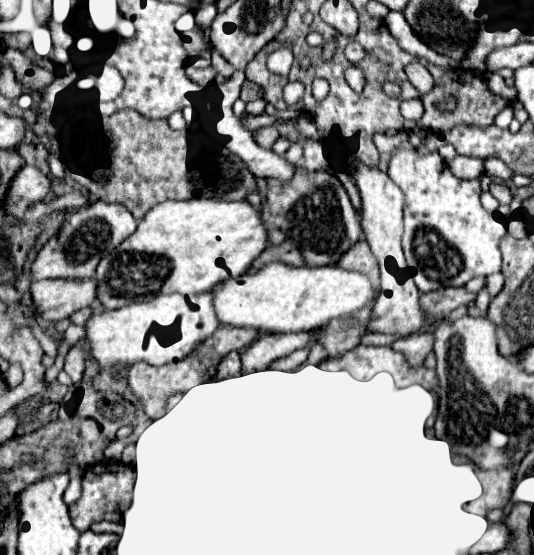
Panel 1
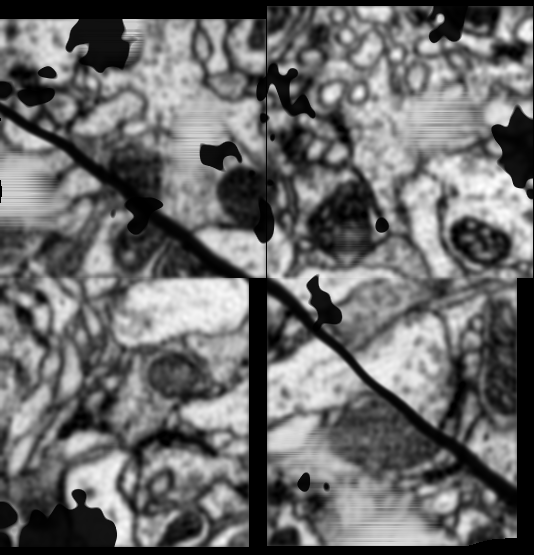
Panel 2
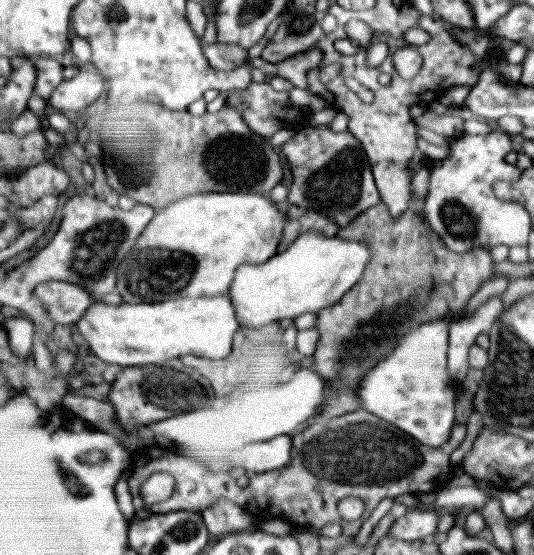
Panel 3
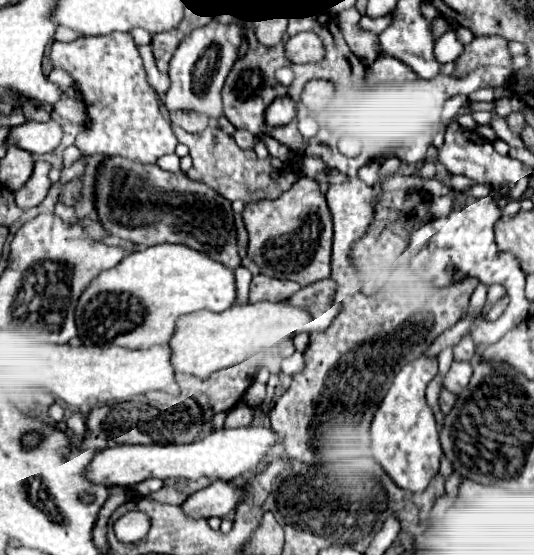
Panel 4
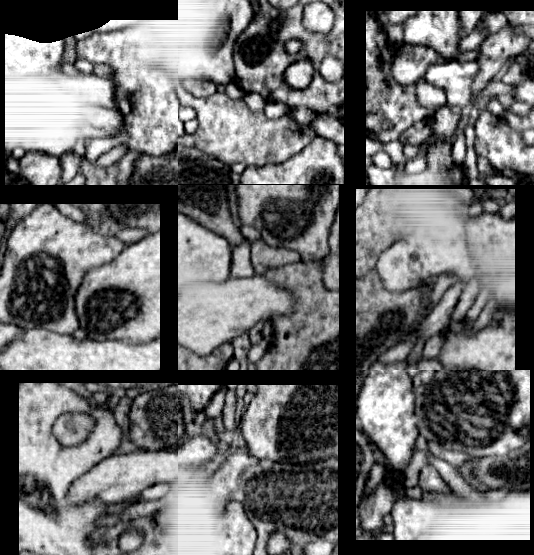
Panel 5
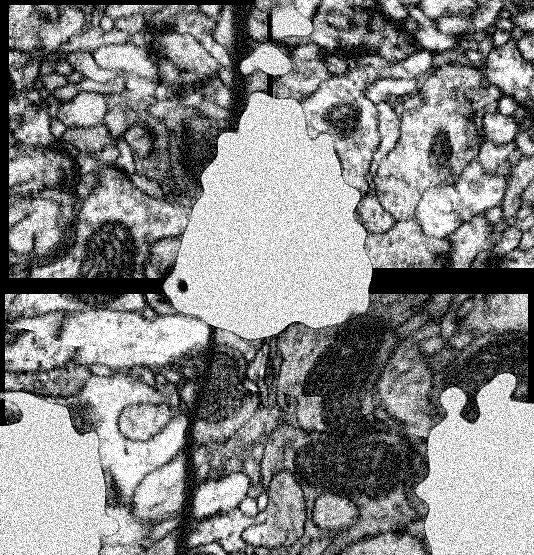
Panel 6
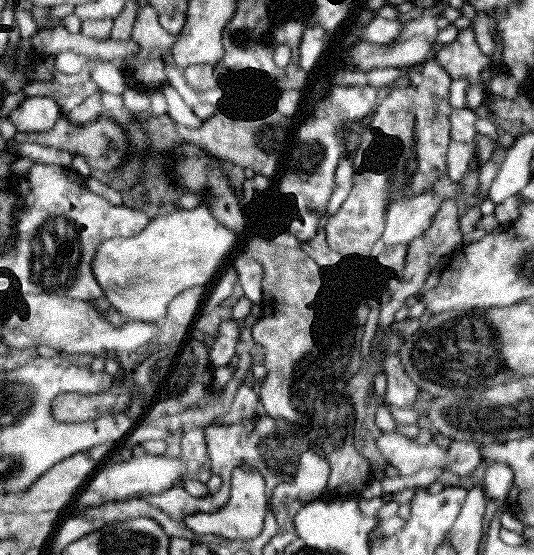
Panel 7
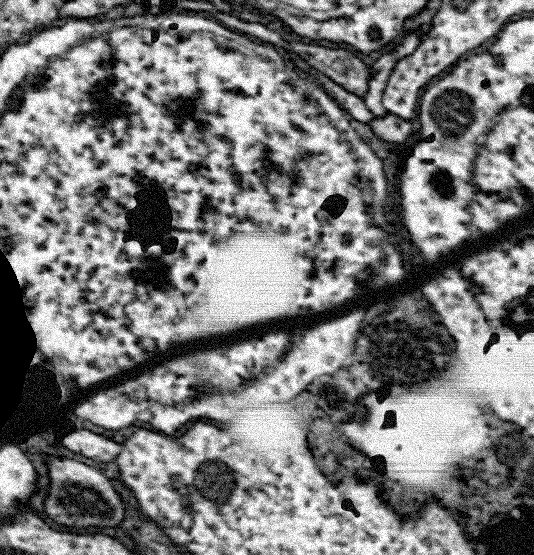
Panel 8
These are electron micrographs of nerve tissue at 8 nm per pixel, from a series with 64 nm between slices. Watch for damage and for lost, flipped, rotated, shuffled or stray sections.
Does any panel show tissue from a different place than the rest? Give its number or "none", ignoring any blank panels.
8

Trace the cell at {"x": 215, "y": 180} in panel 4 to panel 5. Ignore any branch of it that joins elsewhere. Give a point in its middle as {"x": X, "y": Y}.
{"x": 229, "y": 130}

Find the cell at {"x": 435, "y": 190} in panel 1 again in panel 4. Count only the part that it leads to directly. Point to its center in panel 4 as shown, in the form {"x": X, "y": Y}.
{"x": 463, "y": 248}

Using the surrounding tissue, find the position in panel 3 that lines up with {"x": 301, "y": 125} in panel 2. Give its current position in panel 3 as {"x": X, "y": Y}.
{"x": 291, "y": 104}

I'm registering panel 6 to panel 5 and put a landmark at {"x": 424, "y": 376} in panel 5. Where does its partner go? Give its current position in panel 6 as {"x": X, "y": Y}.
{"x": 451, "y": 356}

